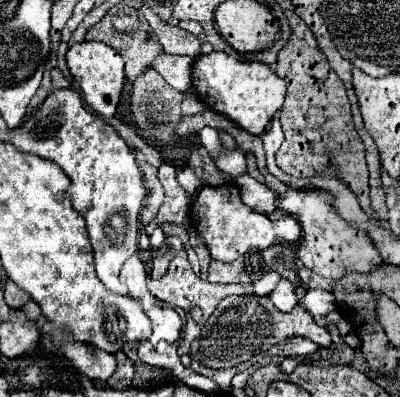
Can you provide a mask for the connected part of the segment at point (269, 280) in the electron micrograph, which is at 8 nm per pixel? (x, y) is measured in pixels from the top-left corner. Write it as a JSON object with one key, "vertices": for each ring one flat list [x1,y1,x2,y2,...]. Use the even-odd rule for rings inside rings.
{"vertices":[[269,271,267,275,263,275,263,277,253,285,253,287,255,287,255,293,257,293,257,295,269,295,269,293,273,291,273,287,279,283,279,279,281,279,279,273]]}

